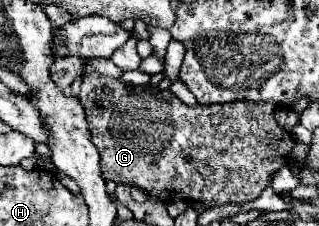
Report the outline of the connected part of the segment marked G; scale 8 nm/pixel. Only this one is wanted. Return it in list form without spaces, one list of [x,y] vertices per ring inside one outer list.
[[[86,73],[82,77],[82,91],[80,91],[80,101],[86,109],[86,119],[90,123],[90,133],[92,133],[92,143],[98,147],[100,157],[102,157],[102,175],[104,179],[112,179],[116,183],[124,183],[124,185],[134,185],[140,187],[142,191],[146,191],[150,197],[158,197],[162,201],[198,201],[202,205],[208,207],[220,207],[220,205],[242,205],[248,201],[254,201],[270,183],[270,177],[274,177],[278,173],[280,167],[292,163],[292,147],[296,145],[294,135],[286,129],[280,129],[276,119],[274,119],[274,109],[276,103],[272,101],[234,101],[234,103],[224,103],[224,105],[196,105],[196,107],[188,107],[184,105],[172,91],[162,91],[158,85],[128,85],[120,79],[112,79],[112,77],[104,77],[100,73]]]

